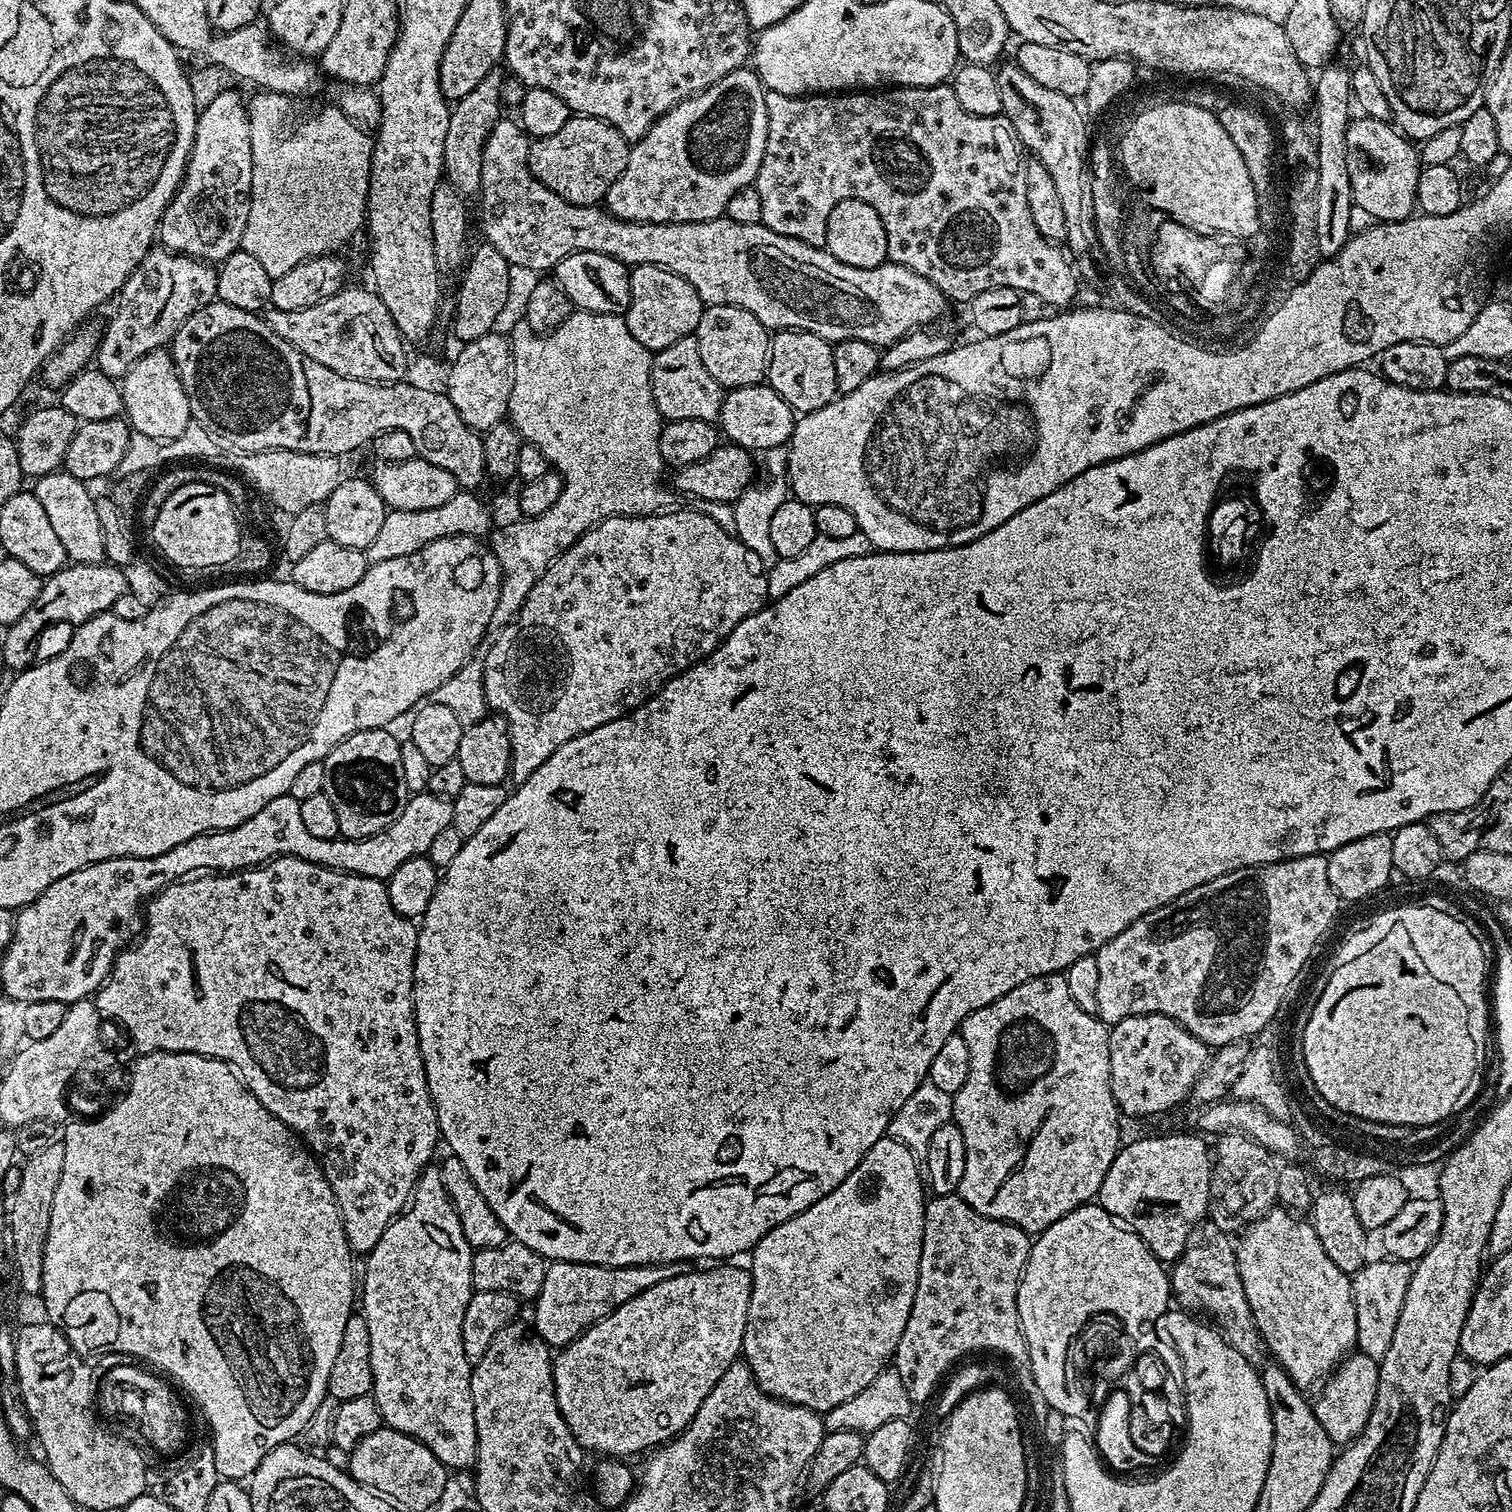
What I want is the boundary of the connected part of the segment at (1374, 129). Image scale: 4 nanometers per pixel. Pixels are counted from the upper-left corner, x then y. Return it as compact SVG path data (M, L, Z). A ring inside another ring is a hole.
M1353 119L1348 125L1346 146L1348 147L1348 177L1352 187L1354 204L1371 214L1376 222L1395 222L1409 219L1416 205L1416 191L1422 161L1416 157L1413 141L1401 134L1389 121Z

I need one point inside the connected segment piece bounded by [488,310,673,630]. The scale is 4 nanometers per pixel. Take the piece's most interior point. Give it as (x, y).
(582, 393)

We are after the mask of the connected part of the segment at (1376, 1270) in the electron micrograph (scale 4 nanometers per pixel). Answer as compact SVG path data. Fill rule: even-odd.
M1373 1259L1365 1263L1359 1272L1351 1277L1352 1301L1356 1307L1356 1342L1355 1347L1363 1355L1378 1362L1390 1350L1390 1341L1394 1338L1394 1326L1398 1326L1398 1314L1406 1298L1408 1283L1412 1277L1413 1265L1403 1260Z

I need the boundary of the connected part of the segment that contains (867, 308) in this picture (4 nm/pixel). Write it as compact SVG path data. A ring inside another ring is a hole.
M501 118L497 122L484 146L484 157L482 158L481 168L481 188L478 193L480 208L484 211L483 239L487 241L487 243L493 244L508 260L509 265L516 267L517 264L520 268L548 268L548 270L552 270L555 269L558 261L562 258L566 258L570 254L574 254L575 252L601 252L607 256L613 256L616 260L621 260L621 258L626 258L626 254L622 254L622 250L626 252L626 246L632 246L632 242L626 242L626 240L622 242L622 236L620 236L620 232L628 228L628 230L634 230L634 234L636 234L636 240L634 240L634 256L638 256L640 250L642 250L642 252L646 252L646 258L648 258L648 256L652 256L652 258L658 256L658 258L666 260L666 254L676 254L676 252L678 252L678 258L680 258L680 250L682 250L684 260L686 260L686 264L684 264L686 268L684 268L684 270L680 268L680 276L686 278L686 282L690 282L690 286L694 286L694 290L700 295L700 298L704 301L705 305L729 304L730 306L738 306L742 310L754 314L754 318L758 318L758 322L762 322L770 330L809 332L810 334L814 334L818 338L822 338L829 342L861 340L862 342L870 342L877 346L887 346L895 343L896 340L903 339L904 336L909 336L909 334L916 329L935 325L938 321L936 319L943 314L944 307L949 307L950 301L948 297L944 295L942 289L938 286L934 286L934 282L922 278L922 274L918 274L906 266L893 264L891 262L885 262L878 266L874 266L873 268L846 266L846 262L838 262L838 258L834 258L829 254L827 247L815 248L806 242L802 242L798 238L790 238L789 236L783 236L782 234L774 234L774 230L770 230L762 222L751 224L750 226L742 226L742 222L734 222L727 218L721 218L719 220L690 222L689 224L686 224L686 230L684 230L684 224L646 224L642 220L619 220L618 217L613 216L611 212L605 210L603 207L589 206L587 204L571 204L570 202L566 202L566 198L558 198L558 194L554 194L554 190L542 186L542 182L538 182L538 178L534 178L534 174L528 169L529 147L530 140L524 129L520 127L515 119L507 120L507 118ZM644 230L658 232L658 240L656 240L656 236L648 236L648 238L646 238L646 236L640 236Z

